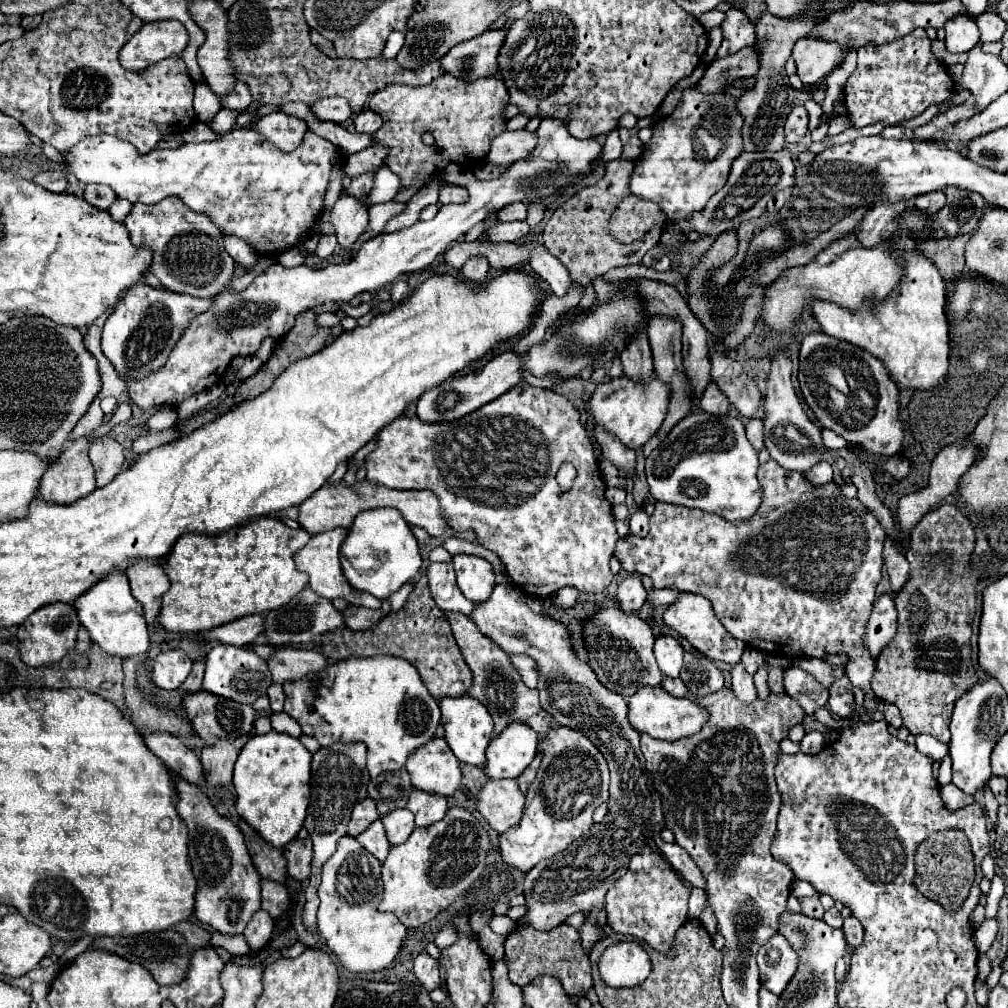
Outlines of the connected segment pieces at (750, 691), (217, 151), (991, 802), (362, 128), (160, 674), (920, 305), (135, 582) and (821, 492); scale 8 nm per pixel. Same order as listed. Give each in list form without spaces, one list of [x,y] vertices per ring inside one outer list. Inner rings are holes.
[[[738,663],[732,671],[732,691],[736,693],[736,697],[744,703],[744,705],[752,705],[758,697],[756,697],[756,687],[752,683],[752,675],[744,671],[744,667]]]
[[[242,127],[242,129],[228,131],[224,135],[218,135],[214,141],[186,143],[178,149],[164,149],[164,151],[154,149],[146,155],[140,155],[130,143],[118,137],[106,137],[106,135],[86,137],[64,157],[66,157],[68,169],[76,175],[76,179],[80,179],[82,183],[108,185],[120,199],[128,199],[130,203],[154,205],[170,195],[178,195],[192,211],[206,215],[224,235],[232,235],[232,237],[246,241],[254,249],[256,255],[270,257],[270,259],[276,259],[286,249],[298,247],[300,243],[310,239],[312,229],[322,215],[324,195],[326,195],[334,169],[344,179],[342,189],[366,207],[372,205],[368,203],[368,193],[378,173],[378,169],[372,169],[356,177],[346,175],[344,153],[334,143],[316,135],[310,129],[306,131],[302,143],[290,153],[278,153],[278,149],[274,149],[262,135],[252,133],[252,129],[248,127]]]
[[[988,785],[984,787],[984,809],[986,809],[988,825],[992,827],[992,825],[996,823],[996,811],[998,811],[998,801],[996,801],[996,797],[992,797],[992,791],[988,789]]]
[[[364,109],[354,117],[354,125],[358,133],[376,133],[382,127],[382,117],[372,109]]]
[[[182,649],[162,651],[152,661],[152,681],[156,683],[156,687],[166,691],[180,689],[190,671],[192,671],[192,659]]]
[[[920,253],[904,257],[904,275],[890,301],[862,313],[846,313],[838,305],[816,301],[812,313],[826,335],[848,341],[884,363],[890,379],[904,391],[932,391],[944,385],[950,369],[950,337],[946,319],[946,285],[930,259]]]
[[[138,561],[138,565],[130,565],[126,571],[132,595],[142,605],[146,621],[152,625],[162,607],[162,595],[170,589],[170,581],[160,563],[152,561]]]
[[[774,459],[760,465],[758,483],[762,487],[762,505],[752,519],[726,521],[724,517],[718,517],[716,513],[708,513],[702,509],[690,509],[684,505],[670,505],[670,503],[656,503],[656,509],[652,513],[650,533],[644,539],[634,537],[634,535],[618,539],[614,555],[620,559],[622,569],[626,569],[630,573],[648,575],[654,581],[656,589],[690,591],[690,593],[700,593],[706,599],[710,599],[714,613],[720,619],[720,623],[726,627],[726,631],[730,631],[732,637],[744,641],[748,647],[754,647],[754,649],[760,649],[766,653],[784,653],[778,657],[788,657],[788,659],[796,659],[796,657],[804,657],[804,655],[822,657],[824,653],[844,653],[844,655],[858,653],[858,661],[854,661],[854,665],[850,665],[848,677],[852,683],[868,683],[874,673],[874,661],[870,661],[870,657],[866,657],[866,653],[862,653],[862,625],[866,625],[866,615],[870,613],[870,609],[876,601],[876,585],[880,583],[880,577],[882,577],[882,565],[884,565],[882,551],[884,551],[884,539],[886,539],[886,535],[882,533],[882,527],[878,525],[878,521],[874,521],[874,515],[864,505],[860,505],[858,499],[842,497],[840,489],[834,483],[828,483],[824,487],[812,487],[812,485],[808,485],[808,481],[804,479],[802,473],[790,473],[788,469],[782,469]]]

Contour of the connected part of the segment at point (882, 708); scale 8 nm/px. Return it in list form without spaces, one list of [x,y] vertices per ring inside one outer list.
[[[878,697],[874,699],[874,703],[876,703],[878,711],[884,715],[884,719],[886,719],[886,721],[888,721],[892,727],[900,727],[900,725],[902,725],[900,709],[898,709],[896,705],[892,705],[892,703],[886,703],[886,701],[880,701]]]

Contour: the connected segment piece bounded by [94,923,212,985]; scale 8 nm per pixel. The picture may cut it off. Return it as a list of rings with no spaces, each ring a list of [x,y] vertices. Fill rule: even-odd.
[[[186,923],[178,925],[178,929],[166,931],[166,933],[154,933],[154,935],[142,935],[142,937],[96,937],[94,947],[104,949],[116,955],[126,957],[128,961],[134,961],[148,969],[158,985],[176,985],[182,979],[186,979],[188,967],[190,967],[190,957],[194,951],[212,947],[210,943],[208,929],[200,927],[198,923]]]

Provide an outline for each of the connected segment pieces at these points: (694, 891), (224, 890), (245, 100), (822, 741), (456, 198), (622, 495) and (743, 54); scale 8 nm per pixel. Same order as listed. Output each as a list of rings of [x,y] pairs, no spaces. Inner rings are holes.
[[[692,887],[690,889],[690,903],[688,903],[688,917],[700,919],[704,905],[706,905],[706,893],[702,893],[702,889],[698,889],[698,887]]]
[[[174,777],[178,791],[178,813],[190,831],[190,859],[192,871],[198,881],[196,893],[196,919],[208,923],[214,931],[236,935],[242,933],[250,917],[260,909],[260,875],[256,873],[248,855],[242,831],[222,817],[204,793],[198,793],[194,785],[186,785],[180,777]]]
[[[236,81],[234,89],[222,97],[222,107],[234,109],[234,111],[244,111],[250,107],[250,103],[252,103],[250,91],[242,81]]]
[[[808,731],[800,741],[800,751],[814,755],[814,753],[820,753],[824,745],[826,745],[826,737],[820,731]]]
[[[444,183],[440,189],[440,203],[448,205],[448,203],[466,203],[466,189],[460,185],[452,185],[452,183]]]
[[[610,487],[606,491],[606,499],[610,501],[610,505],[622,505],[626,501],[626,491],[620,487]]]
[[[750,45],[730,57],[716,59],[706,69],[698,87],[702,91],[714,93],[714,91],[722,91],[722,85],[728,87],[736,79],[754,77],[758,73],[758,57],[760,57],[760,51],[756,49],[756,45]]]

